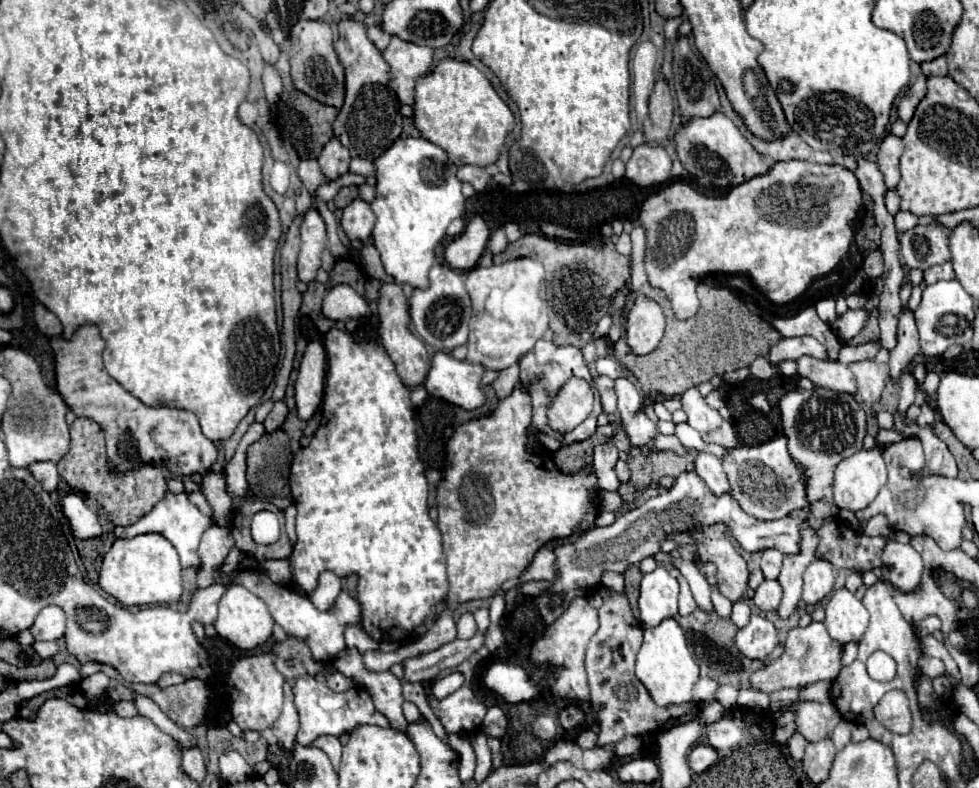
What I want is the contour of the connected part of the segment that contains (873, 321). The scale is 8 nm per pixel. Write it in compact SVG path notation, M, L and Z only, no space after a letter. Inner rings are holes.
M874 308L874 310L872 310L872 316L870 316L870 320L868 320L868 324L866 324L866 328L864 328L864 330L862 330L858 336L850 338L848 342L840 338L840 344L848 344L848 346L860 346L860 344L868 344L868 342L878 340L878 338L880 338L880 328L878 328L878 310Z

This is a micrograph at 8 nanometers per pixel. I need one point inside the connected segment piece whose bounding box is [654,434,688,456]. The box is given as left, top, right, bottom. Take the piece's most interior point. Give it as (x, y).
(662, 442)

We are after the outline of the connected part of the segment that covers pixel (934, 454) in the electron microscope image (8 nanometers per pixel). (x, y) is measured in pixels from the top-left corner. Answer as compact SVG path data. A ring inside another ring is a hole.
M894 414L894 422L896 422L896 430L904 432L906 436L918 436L918 440L924 444L924 452L926 452L926 466L930 472L940 474L940 476L948 476L954 478L956 470L956 462L954 456L950 456L950 450L946 448L946 444L934 434L934 430L930 426L920 428L916 422L912 424L904 424L904 416L898 418L898 414Z

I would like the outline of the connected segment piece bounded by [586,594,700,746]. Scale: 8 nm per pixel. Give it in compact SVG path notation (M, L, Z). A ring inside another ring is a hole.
M624 594L606 598L602 608L598 610L600 628L592 636L586 650L586 672L590 684L590 702L596 712L600 732L598 746L616 744L626 736L644 736L644 734L660 734L672 726L694 722L700 718L700 710L694 702L690 704L668 704L666 708L654 704L650 692L634 674L634 660L642 644L642 628L638 620L632 616L628 598Z

